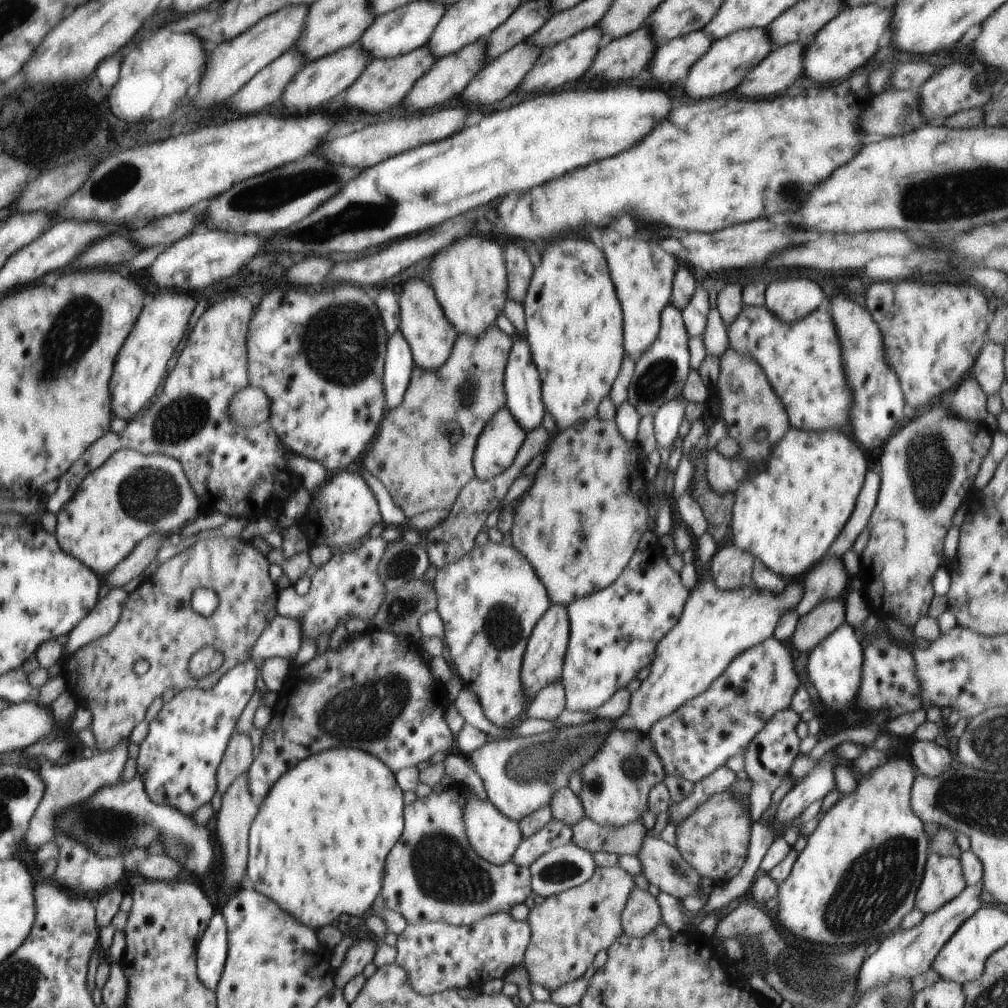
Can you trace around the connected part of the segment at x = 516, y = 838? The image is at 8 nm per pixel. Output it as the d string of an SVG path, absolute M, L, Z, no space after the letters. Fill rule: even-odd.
M470 788L463 817L472 848L491 864L501 865L512 860L518 845L524 840L519 821L502 814L490 801L481 802Z

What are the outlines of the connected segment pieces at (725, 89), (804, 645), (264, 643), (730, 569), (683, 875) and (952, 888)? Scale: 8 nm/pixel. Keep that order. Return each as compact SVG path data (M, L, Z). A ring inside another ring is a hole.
M762 27L742 29L716 39L709 51L692 65L684 82L684 90L688 92L688 96L696 100L736 92L743 78L746 78L747 74L754 70L774 48L769 32Z
M838 598L826 599L819 602L808 614L799 617L794 634L791 636L793 646L800 653L808 654L813 646L816 646L823 638L832 634L842 623L845 622L845 604Z
M277 614L263 630L263 637L259 638L249 658L256 662L272 657L282 657L290 661L298 654L302 638L303 628L298 619Z
M720 545L710 561L710 576L722 590L754 588L753 558L751 553L743 552L734 545Z
M646 829L637 857L642 864L641 873L644 875L644 878L649 884L658 886L662 895L674 895L681 901L692 893L702 893L702 877L686 862L686 859L674 845L664 841L660 835L655 836L652 830Z
M930 853L914 908L924 914L933 913L956 898L967 885L960 858Z

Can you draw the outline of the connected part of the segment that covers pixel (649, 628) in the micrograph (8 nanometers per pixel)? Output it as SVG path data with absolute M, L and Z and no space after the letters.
M647 547L632 555L622 574L610 586L570 603L567 606L570 638L560 680L565 690L565 710L594 712L614 693L626 689L642 668L653 663L659 640L676 626L688 597L689 590L682 584L679 572L670 567L657 547Z

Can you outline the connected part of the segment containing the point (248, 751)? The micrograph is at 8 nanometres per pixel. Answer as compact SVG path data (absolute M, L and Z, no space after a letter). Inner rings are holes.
M236 731L236 738L232 738L232 746L228 747L228 758L224 758L224 766L220 766L220 792L229 786L242 773L248 772L253 763L254 747L250 735L244 731Z

